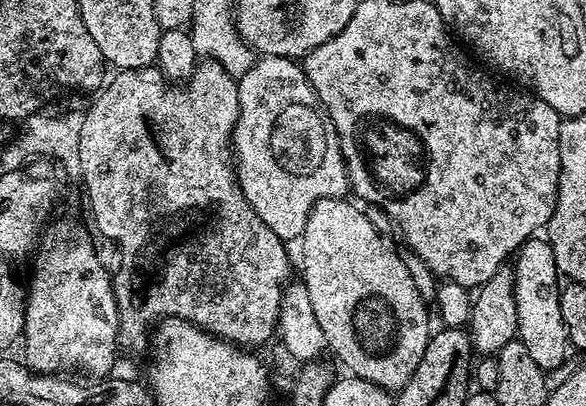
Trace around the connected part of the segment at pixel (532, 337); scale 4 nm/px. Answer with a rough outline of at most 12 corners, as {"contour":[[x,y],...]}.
{"contour":[[551,245],[513,257],[517,339],[544,373],[566,362],[561,273]]}

